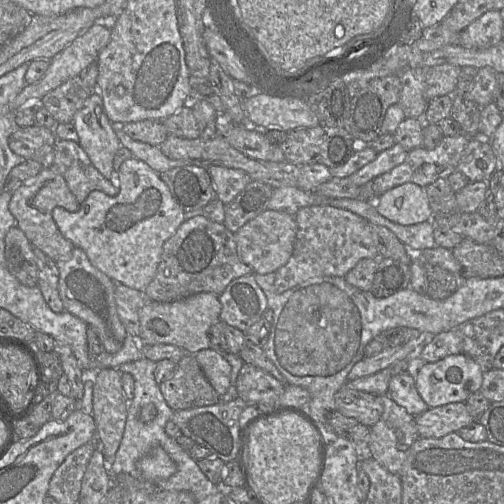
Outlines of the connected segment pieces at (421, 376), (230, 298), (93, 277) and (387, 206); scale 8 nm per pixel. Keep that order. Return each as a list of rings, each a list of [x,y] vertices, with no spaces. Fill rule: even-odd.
[[[464,353],[453,354],[437,362],[422,362],[415,372],[416,388],[422,399],[434,408],[454,402],[465,402],[480,390],[484,371],[478,363]]]
[[[254,274],[231,281],[219,296],[221,303],[220,321],[247,331],[262,318],[267,309],[267,299],[257,284]]]
[[[74,248],[68,258],[57,262],[57,267],[59,270],[58,290],[64,310],[93,328],[106,352],[111,354],[118,352],[123,346],[127,332],[117,313],[116,283],[95,268],[81,248]]]
[[[414,183],[396,186],[375,199],[377,211],[392,222],[412,225],[433,217],[424,187]]]

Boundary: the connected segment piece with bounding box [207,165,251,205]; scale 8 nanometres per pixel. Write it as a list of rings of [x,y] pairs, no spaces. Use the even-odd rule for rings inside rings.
[[[210,165],[207,171],[214,184],[217,199],[225,205],[231,202],[251,181],[249,175],[239,169]]]

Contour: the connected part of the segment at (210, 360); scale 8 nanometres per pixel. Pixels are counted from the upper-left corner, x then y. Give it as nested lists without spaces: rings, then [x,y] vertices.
[[[211,348],[194,356],[211,386],[219,396],[224,395],[230,386],[231,376],[231,366],[226,358]]]

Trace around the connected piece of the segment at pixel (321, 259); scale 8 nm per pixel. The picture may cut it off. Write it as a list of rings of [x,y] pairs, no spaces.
[[[329,205],[301,208],[295,215],[296,240],[289,261],[275,271],[275,291],[281,294],[311,278],[345,277],[362,259],[380,258],[373,242],[372,224],[359,215]]]

